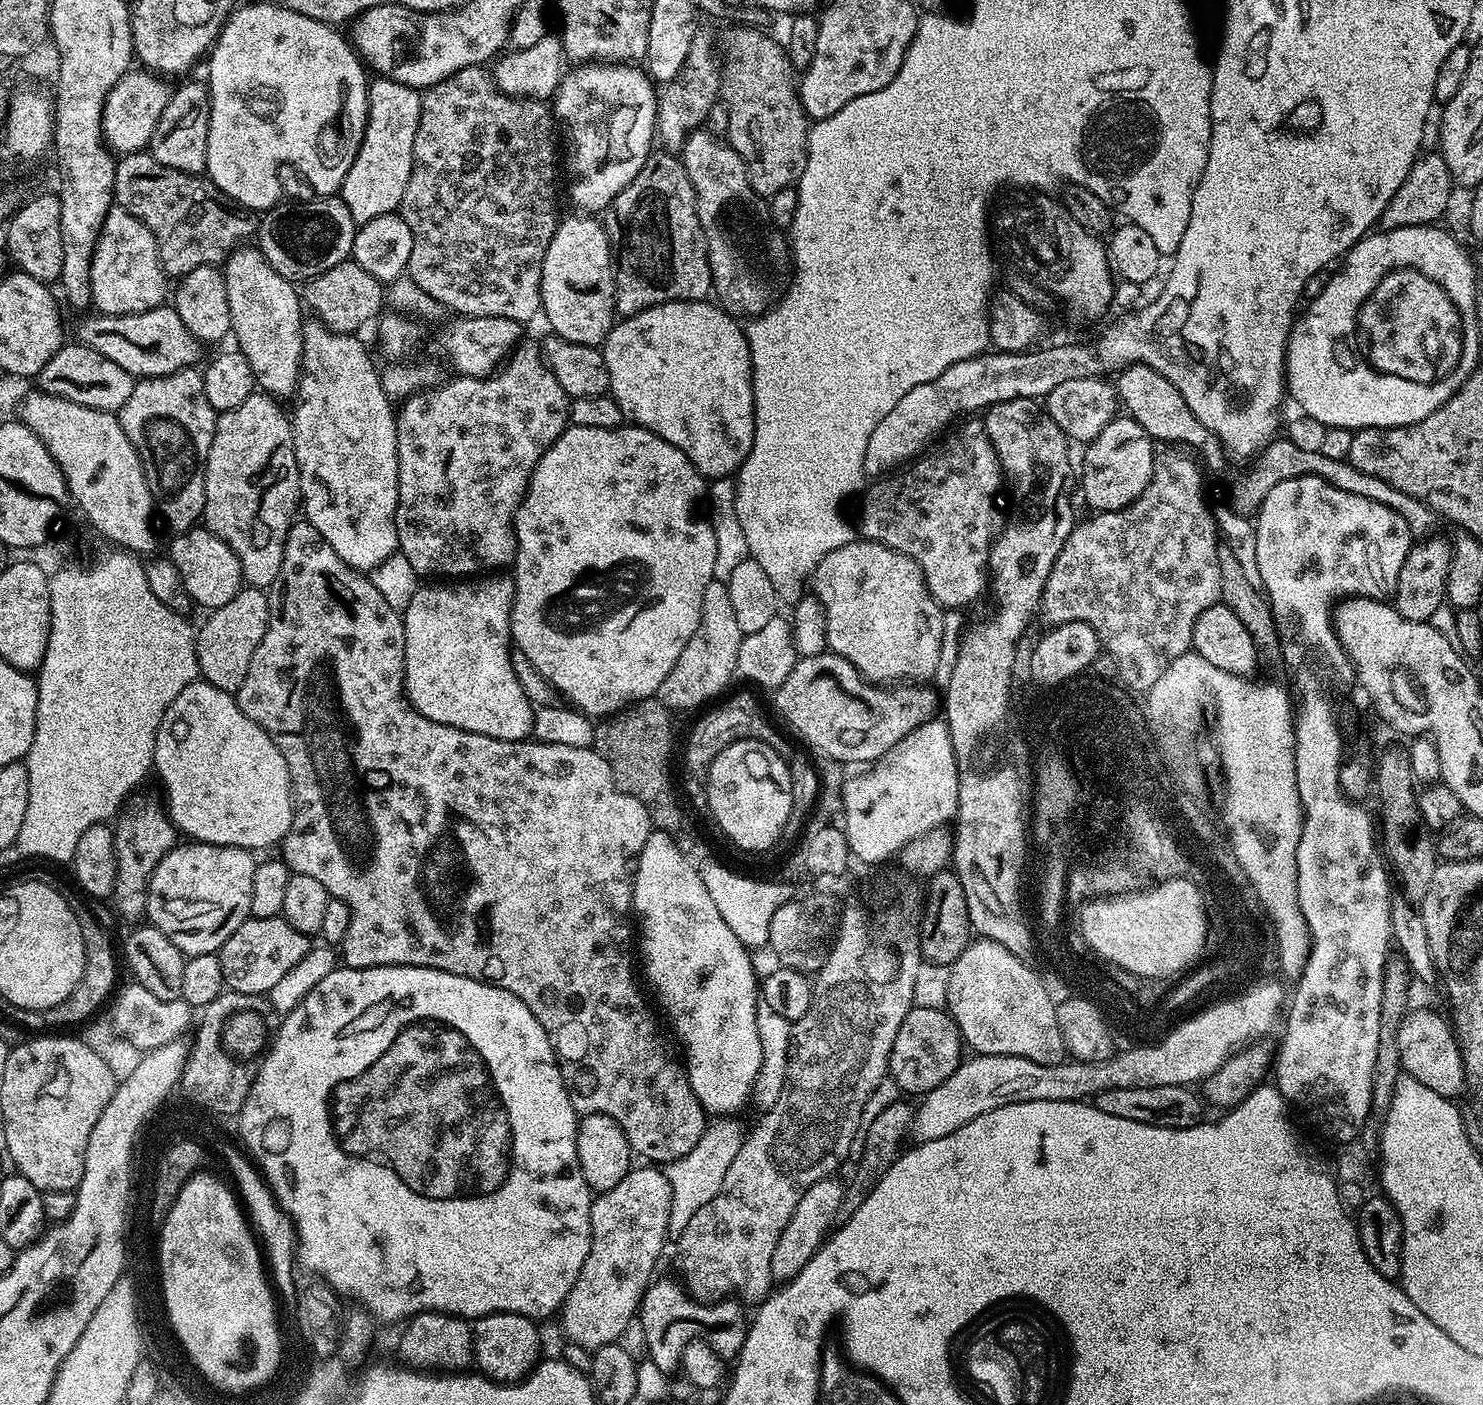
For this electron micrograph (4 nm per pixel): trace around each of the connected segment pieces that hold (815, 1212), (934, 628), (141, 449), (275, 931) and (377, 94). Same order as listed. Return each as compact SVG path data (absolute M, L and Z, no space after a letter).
M836 1178L819 1180L802 1194L798 1206L794 1206L794 1214L790 1222L786 1222L786 1230L782 1230L782 1238L778 1238L778 1246L774 1246L774 1258L770 1258L770 1270L772 1279L776 1282L793 1280L814 1258L814 1254L820 1249L830 1229L836 1224L839 1203L842 1200L845 1185L836 1181Z
M854 538L818 562L810 577L810 592L824 607L828 648L849 660L865 680L876 686L888 686L893 682L933 679L943 646L946 612L930 594L922 570L909 556L873 540Z
M193 366L174 374L141 379L118 415L126 438L140 455L159 519L161 516L176 532L197 527L204 514L204 467L214 442L218 415L210 406L210 398L206 398L203 371Z
M283 915L274 918L249 918L226 938L218 953L222 962L224 983L231 991L242 994L264 996L280 981L290 974L310 949L309 937L298 934L294 926L284 921Z
M376 78L368 85L368 121L362 138L362 146L358 146L358 154L346 174L338 193L346 202L350 214L357 225L370 222L370 218L382 218L382 214L390 214L399 209L402 194L406 194L406 182L410 182L410 170L414 158L414 134L418 134L418 118L420 117L421 93L417 89L387 78Z

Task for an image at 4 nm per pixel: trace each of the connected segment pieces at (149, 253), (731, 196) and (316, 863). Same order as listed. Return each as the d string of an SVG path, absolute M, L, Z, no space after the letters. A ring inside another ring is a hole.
M113 206L106 214L106 218L100 227L100 237L94 250L94 258L90 266L90 282L92 283L92 304L105 316L125 316L126 314L138 314L146 310L154 310L165 303L164 295L169 295L164 268L160 264L160 255L156 249L154 234L134 214L130 214L125 208Z
M697 130L691 132L686 138L684 147L682 149L682 159L684 162L684 169L690 178L690 182L694 186L694 194L696 195L696 209L700 218L700 225L704 231L706 238L706 246L708 247L708 257L710 258L710 270L712 271L712 287L715 295L720 295L719 303L723 305L729 313L735 314L740 318L755 318L767 312L777 300L780 299L782 293L786 288L786 281L790 276L790 244L786 239L785 233L777 228L772 222L772 216L768 213L769 201L765 197L759 196L754 190L754 186L748 177L748 168L742 162L742 158L734 149L732 145L725 142L721 137L716 136L713 132L707 130Z
M303 518L288 528L282 570L278 570L278 578L274 578L268 592L266 634L262 634L262 642L258 642L254 658L250 658L250 670L246 670L246 678L234 695L242 714L265 728L272 735L282 758L286 758L292 779L294 811L290 830L278 848L284 865L291 873L307 874L309 878L322 882L329 897L341 900L350 910L350 930L342 945L342 960L347 967L437 968L455 976L483 980L514 994L527 1006L530 1014L538 1018L542 1030L546 1030L550 1046L560 1061L560 1073L576 1113L586 1116L606 1114L614 1118L614 1122L622 1126L633 1153L660 1166L671 1164L698 1146L706 1127L705 1110L690 1086L685 1065L677 1057L676 1061L671 1050L659 1041L656 1020L632 973L634 924L630 917L634 912L634 876L630 865L639 857L642 846L646 846L646 838L654 827L648 816L648 806L638 798L619 792L605 758L600 757L593 747L499 740L449 724L430 722L430 718L418 715L404 695L404 622L401 613L382 598L378 586L365 573L346 566L346 562L334 554L330 542L326 542L326 538L322 538L322 534L318 534L318 530ZM504 788L530 788L536 796L534 800L542 802L542 806L536 808L542 808L542 812L546 808L546 824L542 828L500 828L500 820L494 812L498 798L504 800L506 796Z

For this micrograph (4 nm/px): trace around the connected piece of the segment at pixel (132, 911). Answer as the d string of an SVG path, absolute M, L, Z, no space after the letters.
M137 791L128 797L115 817L112 828L116 873L110 900L111 903L116 903L117 910L124 916L145 915L148 907L148 883L152 872L158 866L158 862L162 862L162 858L166 858L169 850L175 848L178 843L176 827L172 825L161 797L151 796L144 791Z

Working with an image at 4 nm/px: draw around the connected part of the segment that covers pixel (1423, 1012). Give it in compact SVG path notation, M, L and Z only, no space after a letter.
M1414 1008L1405 1015L1397 1030L1401 1069L1422 1082L1422 1086L1430 1086L1434 1094L1459 1097L1464 1092L1464 1063L1460 1060L1460 1045L1449 1021L1428 1008Z

